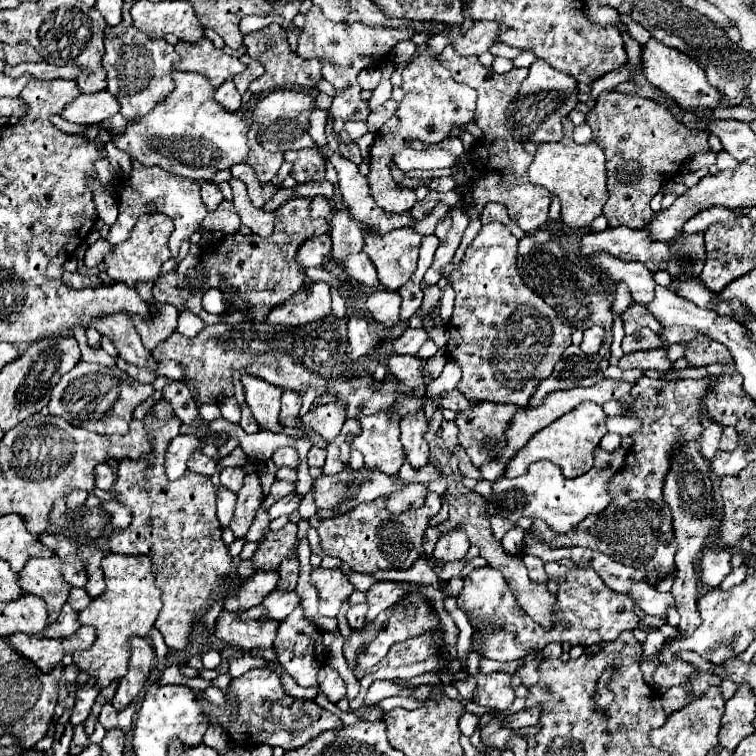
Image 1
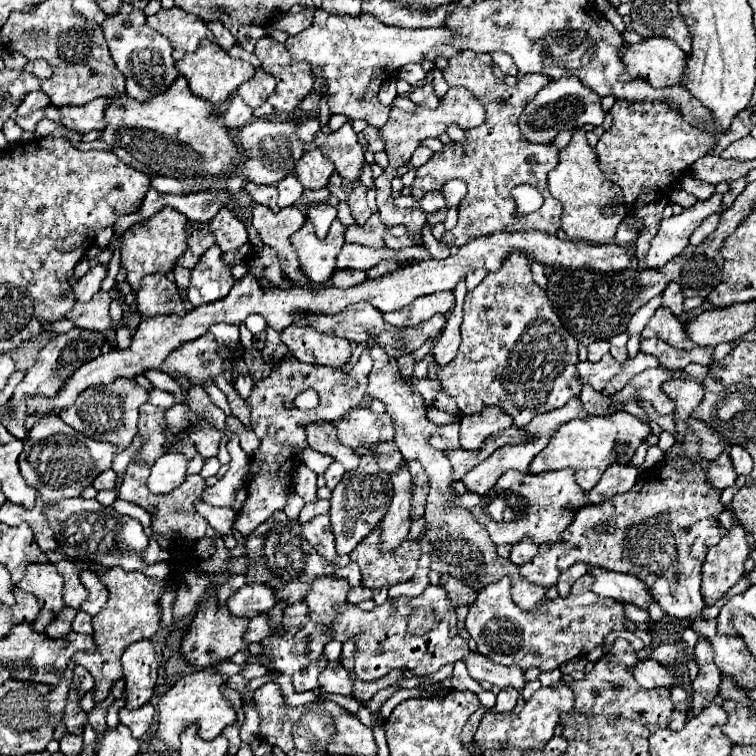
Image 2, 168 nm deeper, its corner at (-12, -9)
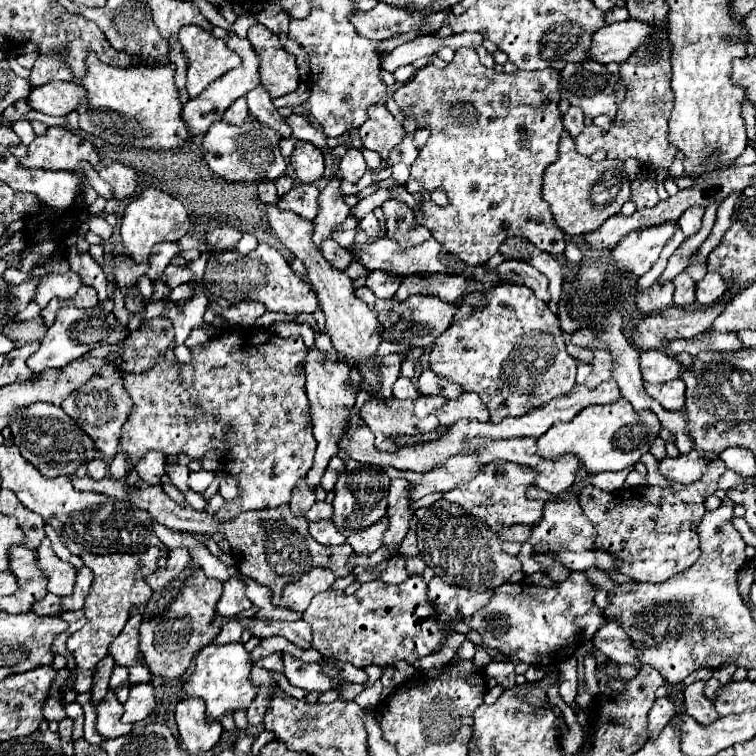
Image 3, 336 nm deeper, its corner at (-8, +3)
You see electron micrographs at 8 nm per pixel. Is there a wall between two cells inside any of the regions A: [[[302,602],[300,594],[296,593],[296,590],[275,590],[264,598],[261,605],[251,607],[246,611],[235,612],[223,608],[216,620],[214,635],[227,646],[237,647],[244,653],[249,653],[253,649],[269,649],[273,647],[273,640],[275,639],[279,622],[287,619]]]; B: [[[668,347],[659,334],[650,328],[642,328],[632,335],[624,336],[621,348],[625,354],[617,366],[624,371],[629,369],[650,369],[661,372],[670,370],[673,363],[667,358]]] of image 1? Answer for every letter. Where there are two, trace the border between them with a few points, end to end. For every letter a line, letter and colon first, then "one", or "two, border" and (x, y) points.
A: two, border (260, 605), (263, 607), (263, 616), (265, 618), (278, 622)
B: two, border (666, 350), (642, 349), (625, 354)

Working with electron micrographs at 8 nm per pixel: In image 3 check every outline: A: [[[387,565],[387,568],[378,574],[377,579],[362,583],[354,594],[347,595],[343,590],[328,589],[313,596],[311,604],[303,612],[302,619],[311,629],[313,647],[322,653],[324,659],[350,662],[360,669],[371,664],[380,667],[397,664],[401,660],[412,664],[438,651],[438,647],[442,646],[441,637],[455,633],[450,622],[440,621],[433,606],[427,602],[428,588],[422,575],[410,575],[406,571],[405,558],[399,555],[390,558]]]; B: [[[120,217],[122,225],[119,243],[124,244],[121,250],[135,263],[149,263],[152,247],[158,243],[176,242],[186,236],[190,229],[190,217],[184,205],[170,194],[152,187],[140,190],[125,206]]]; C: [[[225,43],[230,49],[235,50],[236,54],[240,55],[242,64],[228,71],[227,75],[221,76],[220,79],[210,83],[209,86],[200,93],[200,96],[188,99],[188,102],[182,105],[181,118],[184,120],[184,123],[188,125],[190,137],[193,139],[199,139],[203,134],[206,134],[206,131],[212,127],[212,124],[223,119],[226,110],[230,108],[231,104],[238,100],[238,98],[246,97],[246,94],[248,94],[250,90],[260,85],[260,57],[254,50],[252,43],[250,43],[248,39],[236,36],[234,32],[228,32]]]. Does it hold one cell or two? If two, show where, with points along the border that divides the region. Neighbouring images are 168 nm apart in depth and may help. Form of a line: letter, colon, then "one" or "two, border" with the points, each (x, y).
A: two, border (410, 575), (404, 581), (396, 584), (386, 583), (378, 578)
B: one
C: one

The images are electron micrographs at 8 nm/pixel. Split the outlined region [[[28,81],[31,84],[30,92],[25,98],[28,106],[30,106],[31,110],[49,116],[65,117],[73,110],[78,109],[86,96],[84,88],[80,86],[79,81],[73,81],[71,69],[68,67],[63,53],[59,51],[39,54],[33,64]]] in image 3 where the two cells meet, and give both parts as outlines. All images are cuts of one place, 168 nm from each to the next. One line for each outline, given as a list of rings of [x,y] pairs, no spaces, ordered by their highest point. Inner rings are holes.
[[[52,51],[39,54],[29,77],[31,87],[40,87],[52,81],[71,82],[73,74],[65,61],[63,53]]]
[[[52,81],[40,87],[31,87],[25,101],[31,110],[49,116],[65,117],[78,109],[85,96],[79,81]]]

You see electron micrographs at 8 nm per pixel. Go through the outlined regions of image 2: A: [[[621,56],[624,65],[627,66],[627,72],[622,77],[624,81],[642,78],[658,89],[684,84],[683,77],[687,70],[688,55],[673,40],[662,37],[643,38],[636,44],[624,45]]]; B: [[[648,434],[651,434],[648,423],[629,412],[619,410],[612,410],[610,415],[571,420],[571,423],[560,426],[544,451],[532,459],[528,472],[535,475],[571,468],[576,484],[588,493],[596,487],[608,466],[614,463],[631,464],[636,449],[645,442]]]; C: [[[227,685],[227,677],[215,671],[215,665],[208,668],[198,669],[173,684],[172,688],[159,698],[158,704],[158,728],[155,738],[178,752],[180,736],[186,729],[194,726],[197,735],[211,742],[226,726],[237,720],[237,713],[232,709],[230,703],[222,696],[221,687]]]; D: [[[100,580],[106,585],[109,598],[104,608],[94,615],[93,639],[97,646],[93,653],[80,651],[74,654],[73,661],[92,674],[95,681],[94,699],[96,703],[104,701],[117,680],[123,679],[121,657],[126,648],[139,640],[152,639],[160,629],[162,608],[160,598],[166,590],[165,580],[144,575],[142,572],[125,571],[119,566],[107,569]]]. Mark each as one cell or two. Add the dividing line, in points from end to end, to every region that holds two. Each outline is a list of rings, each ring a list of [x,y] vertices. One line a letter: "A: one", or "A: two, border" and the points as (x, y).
A: one
B: one
C: one
D: one

